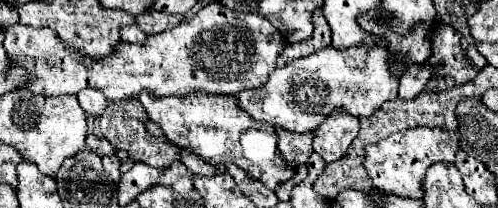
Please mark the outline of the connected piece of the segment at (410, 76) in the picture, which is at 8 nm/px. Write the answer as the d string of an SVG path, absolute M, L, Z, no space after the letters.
M423 63L407 67L407 69L403 71L403 75L401 75L399 97L401 97L401 99L413 99L413 97L417 97L417 95L423 91L425 83L427 83L431 77L433 77L431 69L427 69L427 65L423 65Z

